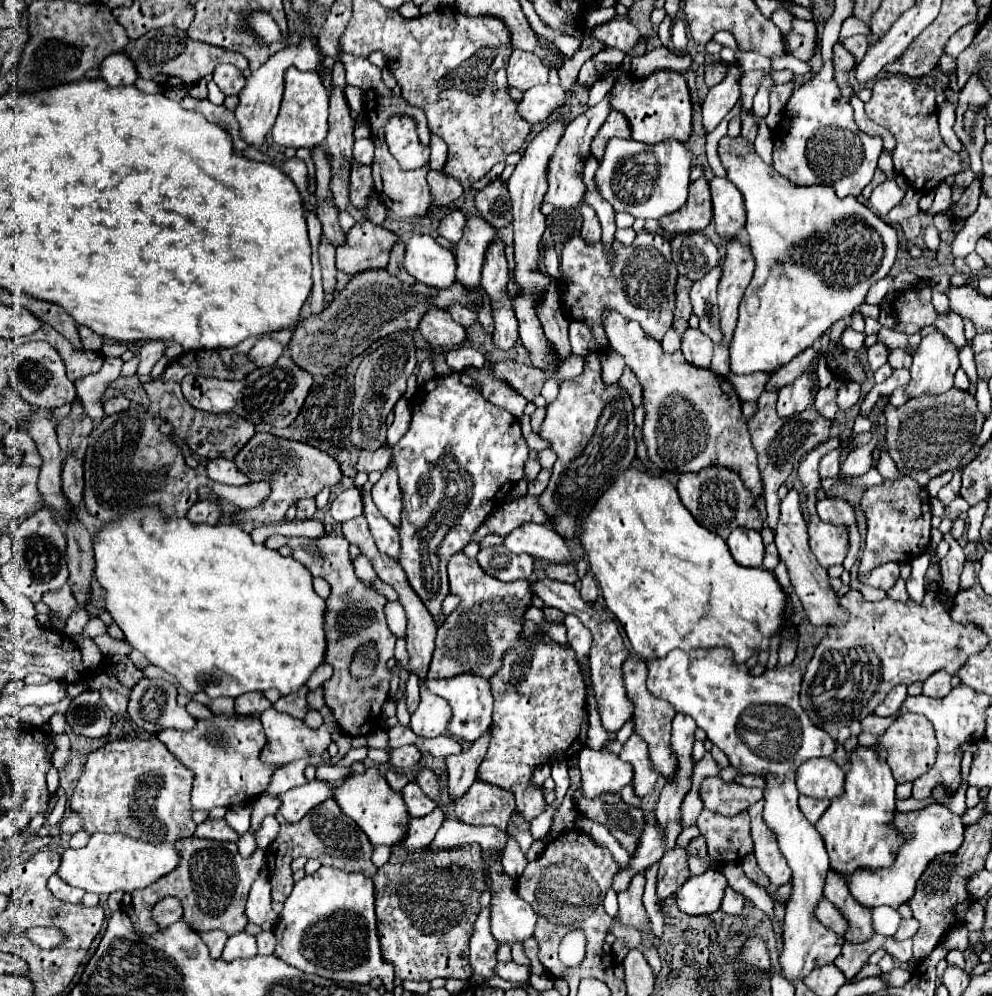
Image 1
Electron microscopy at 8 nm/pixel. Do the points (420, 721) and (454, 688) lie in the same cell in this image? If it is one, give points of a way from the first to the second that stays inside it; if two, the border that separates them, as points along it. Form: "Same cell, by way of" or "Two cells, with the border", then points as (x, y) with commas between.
Two cells, with the border (425, 684), (431, 693), (446, 699), (446, 702), (451, 706), (452, 716), (446, 734)

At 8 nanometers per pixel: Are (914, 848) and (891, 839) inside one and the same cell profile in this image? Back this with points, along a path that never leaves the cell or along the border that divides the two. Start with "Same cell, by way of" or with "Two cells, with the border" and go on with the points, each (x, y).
Two cells, with the border (847, 879), (858, 870), (875, 872), (877, 869), (893, 867), (897, 853), (908, 841), (904, 831), (894, 828), (893, 821), (898, 812)

